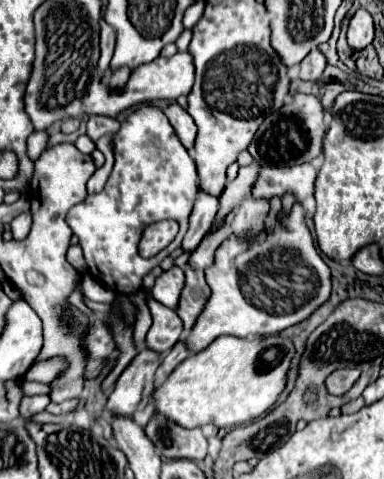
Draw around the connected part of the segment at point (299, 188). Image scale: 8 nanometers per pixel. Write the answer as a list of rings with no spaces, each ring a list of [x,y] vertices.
[[[300,164],[292,168],[262,168],[252,188],[252,198],[264,198],[270,202],[274,196],[284,198],[286,194],[292,194],[296,202],[302,204],[314,194],[316,176],[318,172],[312,164]]]

